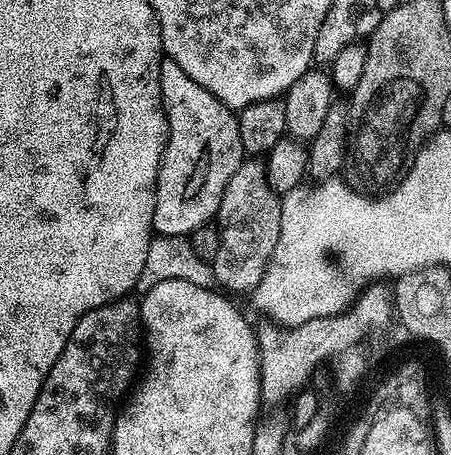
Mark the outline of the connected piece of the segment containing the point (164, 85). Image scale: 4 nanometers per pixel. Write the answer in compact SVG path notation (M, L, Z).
M164 57L157 87L163 97L163 111L167 113L167 146L159 162L159 175L155 181L155 207L153 208L153 230L156 235L189 236L199 226L208 225L218 215L221 196L229 176L245 161L241 148L241 132L238 117L213 92L205 92L197 80L189 80L172 58Z

